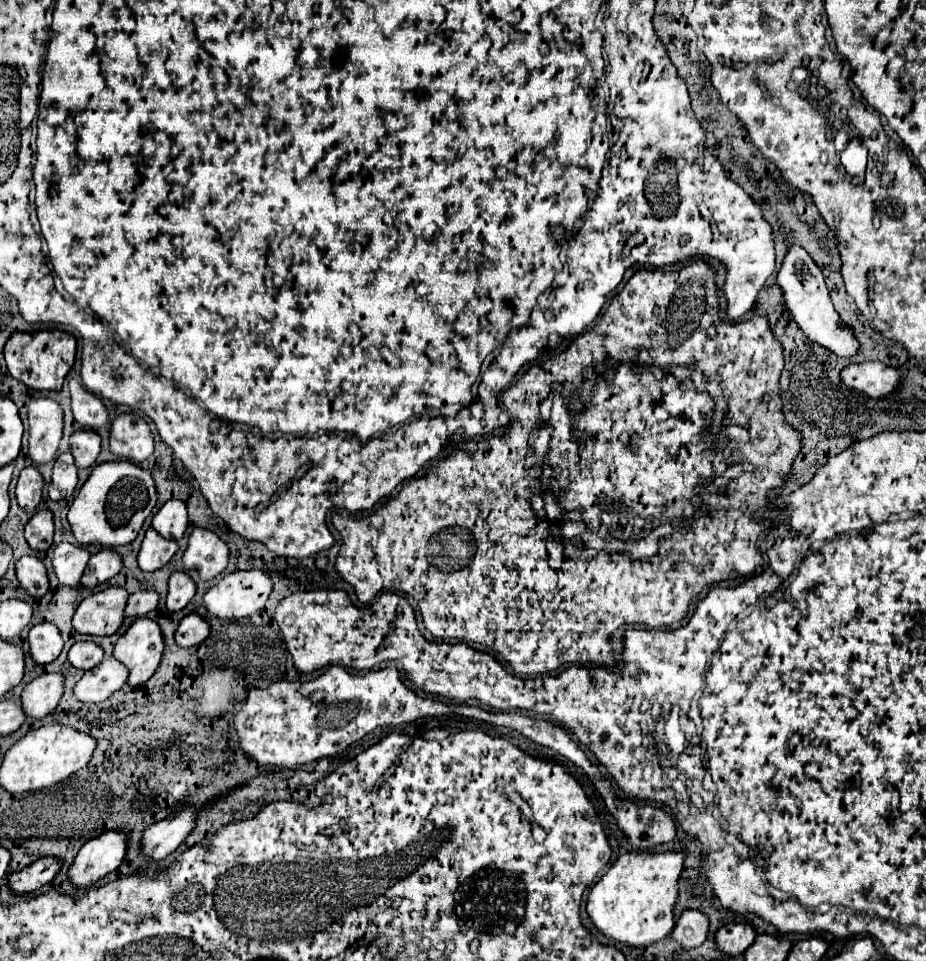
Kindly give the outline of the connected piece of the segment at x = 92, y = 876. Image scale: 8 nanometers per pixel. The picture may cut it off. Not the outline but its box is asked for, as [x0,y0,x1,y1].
[68,831,128,887]

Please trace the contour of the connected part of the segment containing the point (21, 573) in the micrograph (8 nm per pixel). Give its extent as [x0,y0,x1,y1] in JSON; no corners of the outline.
[16,557,48,597]

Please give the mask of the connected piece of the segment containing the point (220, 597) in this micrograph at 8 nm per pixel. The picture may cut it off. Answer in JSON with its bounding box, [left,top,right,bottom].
[204,571,272,619]

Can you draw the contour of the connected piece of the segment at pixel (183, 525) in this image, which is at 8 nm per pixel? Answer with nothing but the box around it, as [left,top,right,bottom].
[152,499,188,539]

